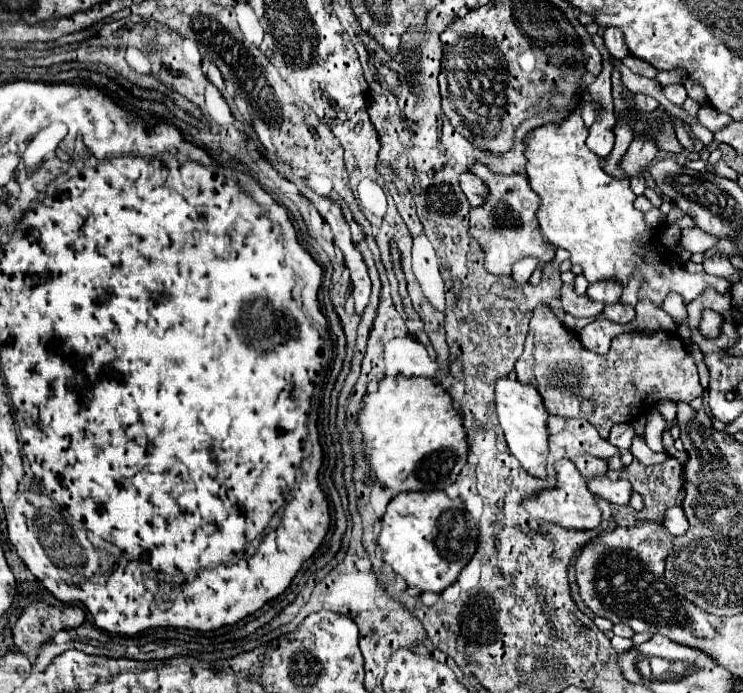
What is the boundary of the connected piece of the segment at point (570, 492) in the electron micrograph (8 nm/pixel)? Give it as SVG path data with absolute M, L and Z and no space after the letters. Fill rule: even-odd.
M560 459L554 465L556 469L556 485L544 491L538 491L536 495L526 497L520 505L536 519L550 521L558 527L566 529L596 529L600 525L600 509L596 507L594 497L588 493L584 485L584 477L576 469L576 465L570 459Z

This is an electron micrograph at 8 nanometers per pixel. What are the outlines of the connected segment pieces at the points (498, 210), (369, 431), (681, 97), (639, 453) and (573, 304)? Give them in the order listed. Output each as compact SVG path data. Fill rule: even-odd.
M476 161L468 167L470 173L480 177L488 187L488 197L480 207L470 207L470 229L468 235L476 239L484 251L484 269L498 277L508 277L516 261L524 257L536 257L538 267L544 267L554 259L556 249L544 243L542 233L536 225L536 211L540 197L530 189L526 175L504 175L494 173L488 165Z
M404 375L384 377L378 385L378 391L366 395L364 405L358 413L358 429L362 433L362 447L370 473L382 487L394 493L432 489L444 491L448 485L456 481L458 473L466 465L468 445L466 431L462 427L462 417L454 411L450 395L444 389L440 389L440 385L436 385L432 379Z
M682 83L668 85L663 88L664 95L672 103L682 105L687 99L687 92Z
M636 435L634 441L632 441L630 453L632 453L642 465L656 465L656 463L666 461L666 457L668 457L666 453L654 453L654 451L646 445L644 437L638 437L638 435Z
M562 285L562 309L574 317L598 317L604 309L604 305L588 301L588 297L578 297L574 293L574 285Z

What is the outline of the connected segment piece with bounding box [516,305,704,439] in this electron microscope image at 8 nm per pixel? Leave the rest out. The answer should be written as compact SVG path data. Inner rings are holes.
M538 305L532 313L530 319L530 329L526 335L524 343L524 353L516 361L516 375L520 383L528 383L536 387L540 393L544 407L548 413L560 415L560 417L580 417L580 397L592 397L596 401L596 413L592 413L592 425L598 429L600 437L608 439L608 433L614 425L618 423L628 423L640 413L648 411L650 407L650 395L652 395L652 405L660 399L670 399L670 401L684 401L690 403L698 395L702 395L702 385L698 381L698 371L694 357L686 351L682 339L676 333L622 333L612 339L612 347L606 355L596 355L592 351L586 351L578 335L566 329L564 325L558 323L558 319L552 315L548 305Z

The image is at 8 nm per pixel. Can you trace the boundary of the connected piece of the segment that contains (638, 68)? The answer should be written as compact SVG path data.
M628 55L622 63L628 63L630 65L630 69L634 71L634 73L638 73L638 75L644 75L644 77L648 77L648 79L656 79L656 75L658 75L658 71L650 65L650 63L646 63L646 61L640 61L640 59L636 59L636 57L632 57L632 55Z

